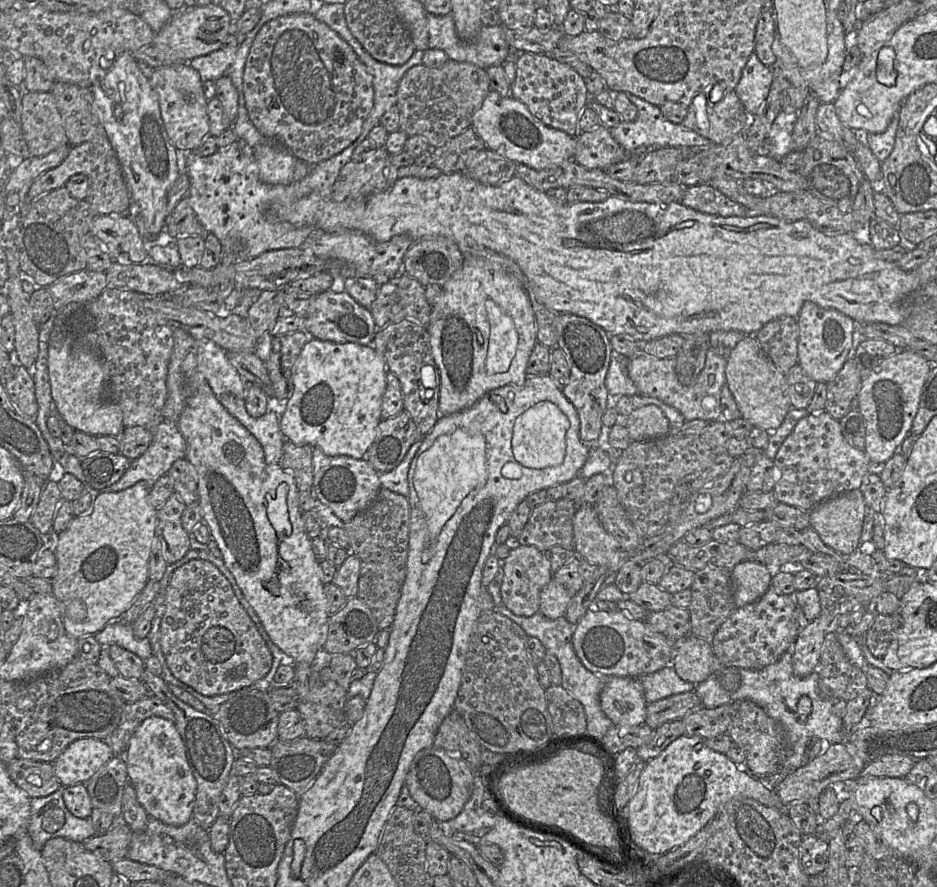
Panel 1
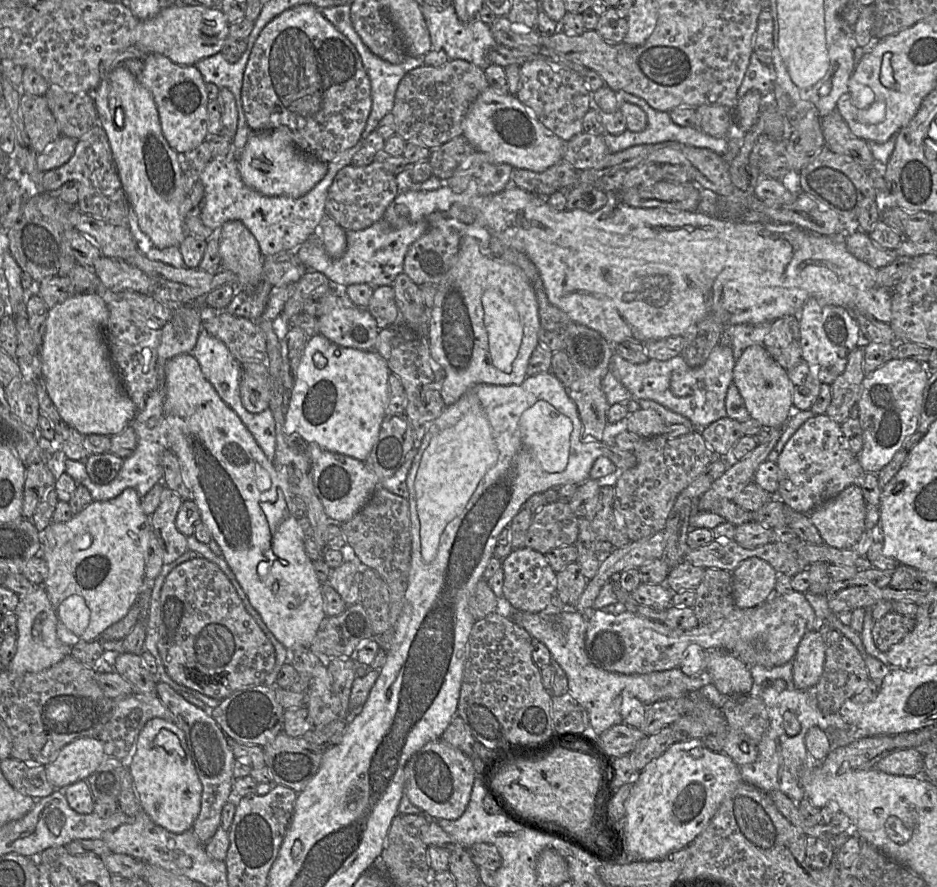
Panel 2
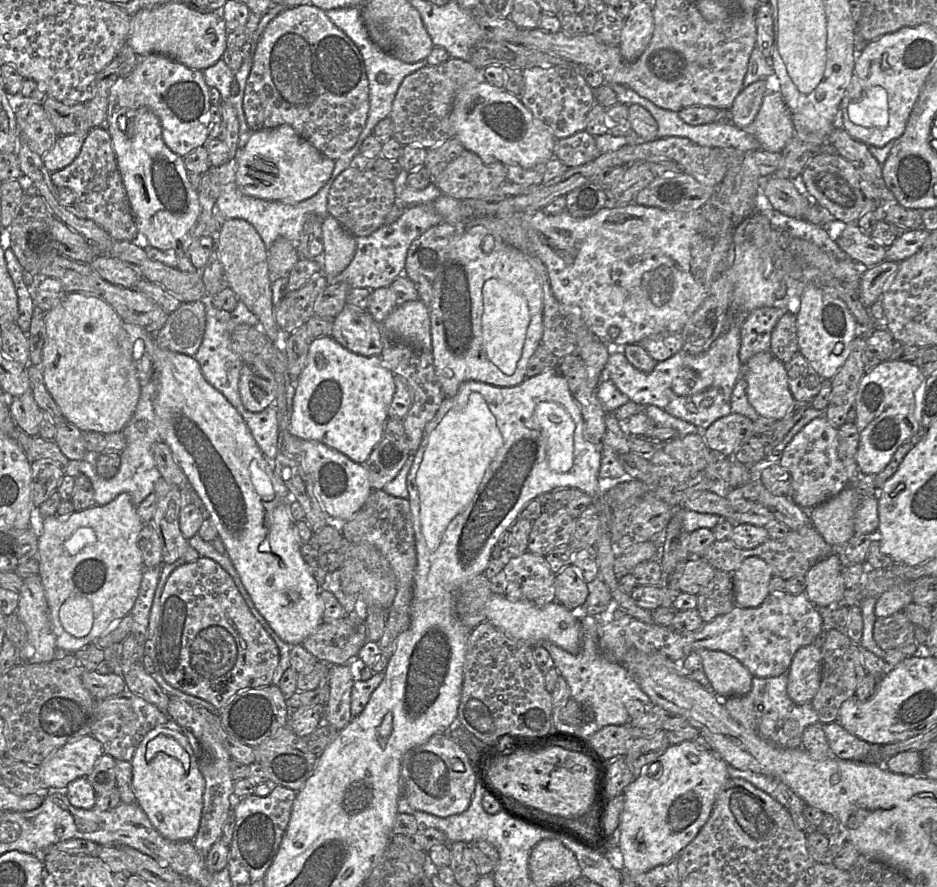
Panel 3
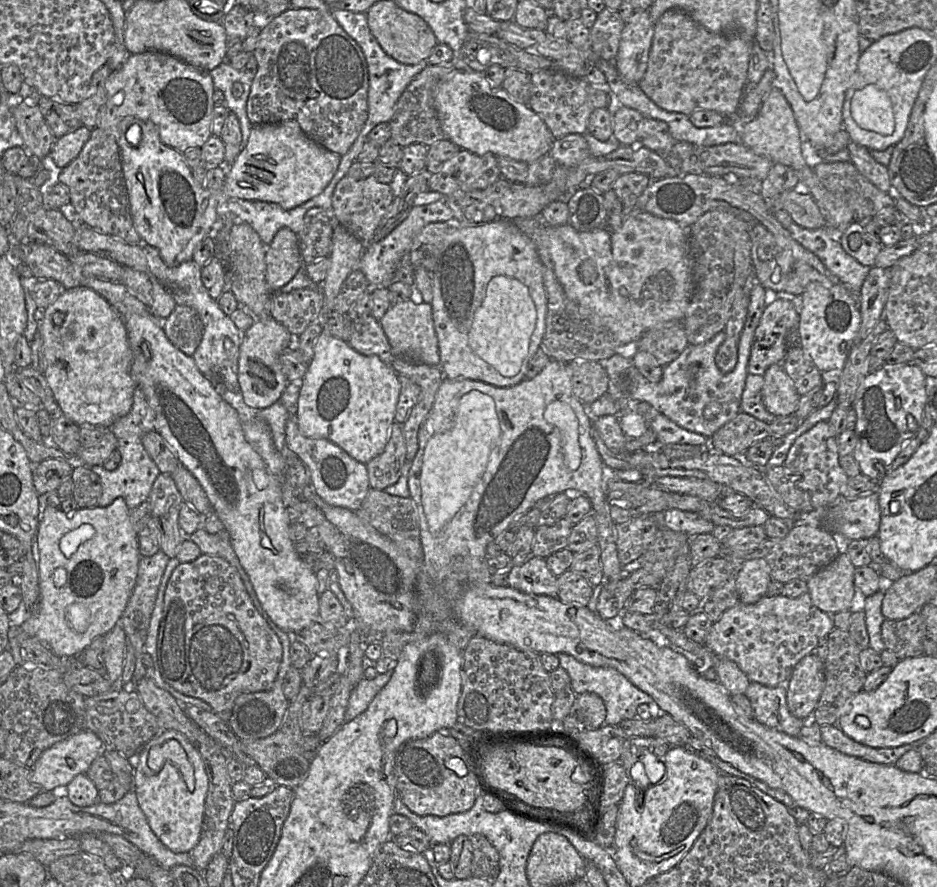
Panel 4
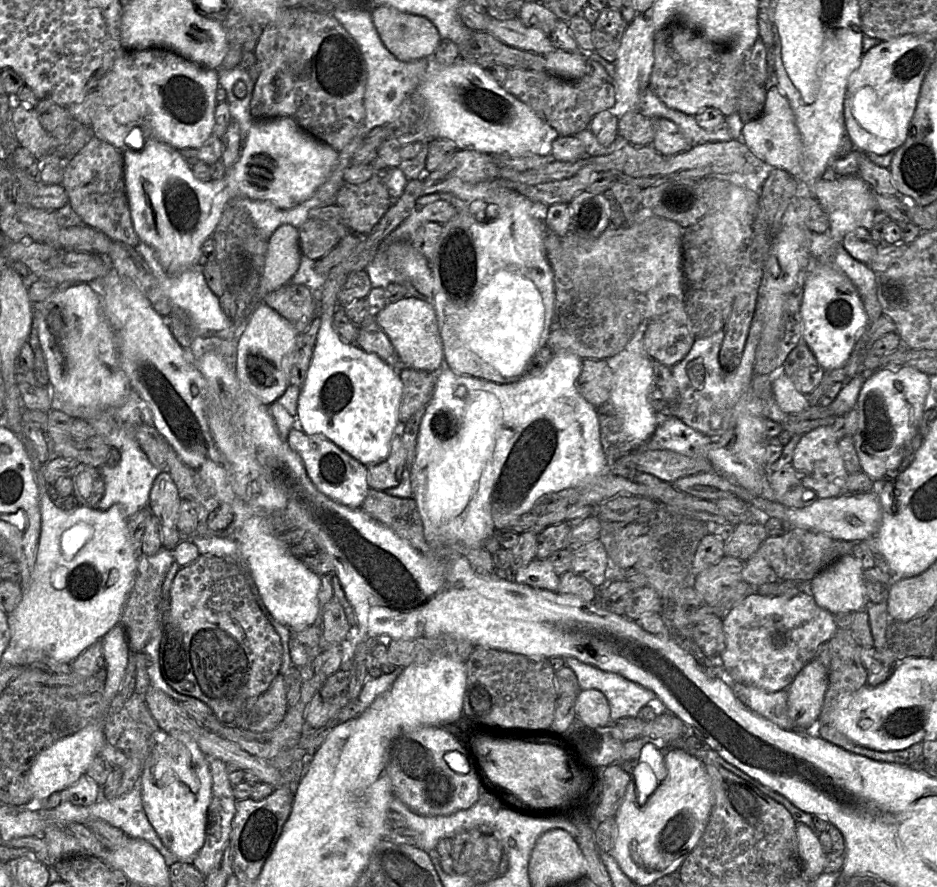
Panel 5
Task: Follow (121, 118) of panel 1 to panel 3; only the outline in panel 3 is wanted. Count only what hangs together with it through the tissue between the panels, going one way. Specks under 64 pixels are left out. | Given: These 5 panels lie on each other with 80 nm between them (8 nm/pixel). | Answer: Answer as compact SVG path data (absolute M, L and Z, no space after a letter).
M140 107L124 114L128 119L125 132L117 126L119 115L116 111L108 114L105 128L112 140L137 230L146 237L150 247L186 253L192 242L204 235L205 223L198 191L188 179L183 157L166 146L160 121L148 108Z

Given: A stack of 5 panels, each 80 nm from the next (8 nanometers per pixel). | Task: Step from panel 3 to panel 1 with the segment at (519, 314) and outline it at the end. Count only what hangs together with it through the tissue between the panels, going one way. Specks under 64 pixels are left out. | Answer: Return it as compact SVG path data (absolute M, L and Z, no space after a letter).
M493 301L486 302L490 325L486 371L489 374L507 372L515 356L518 345L518 332L513 319Z

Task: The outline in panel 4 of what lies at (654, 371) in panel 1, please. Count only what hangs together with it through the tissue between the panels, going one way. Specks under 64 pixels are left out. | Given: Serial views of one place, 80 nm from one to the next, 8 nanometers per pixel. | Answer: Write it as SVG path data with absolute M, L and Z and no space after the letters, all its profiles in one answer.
M755 284L750 293L748 313L738 345L738 361L729 373L722 373L715 362L719 346L725 340L723 331L712 339L700 345L688 345L681 355L673 362L663 366L662 378L657 383L651 383L644 378L633 366L630 358L615 353L610 358L599 361L605 368L613 386L620 387L622 377L626 375L630 380L627 395L632 401L643 401L650 404L657 411L670 418L679 426L711 437L723 425L741 413L741 397L747 378L748 362L751 347L755 338L755 330L766 308L766 289L761 284Z

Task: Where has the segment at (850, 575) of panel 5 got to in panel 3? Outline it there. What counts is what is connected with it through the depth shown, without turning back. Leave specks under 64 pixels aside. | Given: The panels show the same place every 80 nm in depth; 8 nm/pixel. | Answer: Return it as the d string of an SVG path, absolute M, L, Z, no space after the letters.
M834 553L807 572L805 594L816 607L839 606L846 589L842 577L843 563L842 558Z

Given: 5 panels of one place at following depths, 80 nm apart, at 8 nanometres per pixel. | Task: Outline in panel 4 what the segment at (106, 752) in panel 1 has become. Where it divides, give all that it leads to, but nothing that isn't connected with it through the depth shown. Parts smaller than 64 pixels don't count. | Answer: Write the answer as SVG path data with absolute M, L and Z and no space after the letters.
M83 729L46 749L30 768L30 782L51 792L58 786L66 786L78 774L86 774L92 762L103 753L102 740L92 731Z

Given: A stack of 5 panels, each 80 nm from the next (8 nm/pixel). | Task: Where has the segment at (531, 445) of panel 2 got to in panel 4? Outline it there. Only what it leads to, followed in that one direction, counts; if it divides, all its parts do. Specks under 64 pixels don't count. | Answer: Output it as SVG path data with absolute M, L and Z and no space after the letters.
M563 401L548 404L543 413L544 419L559 429L561 433L562 452L565 466L576 470L581 461L579 445L578 420L570 405Z

